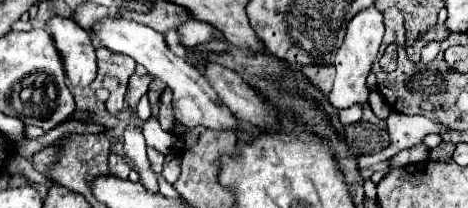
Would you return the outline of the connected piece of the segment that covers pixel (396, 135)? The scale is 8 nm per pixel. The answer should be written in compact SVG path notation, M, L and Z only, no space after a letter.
M391 111L391 115L387 117L387 133L391 137L391 143L373 155L359 155L359 167L371 167L379 161L387 161L393 155L397 155L399 151L413 147L417 143L421 143L421 139L427 133L445 133L447 127L445 125L435 125L431 119L427 117L407 117L407 115L397 115L395 111Z

